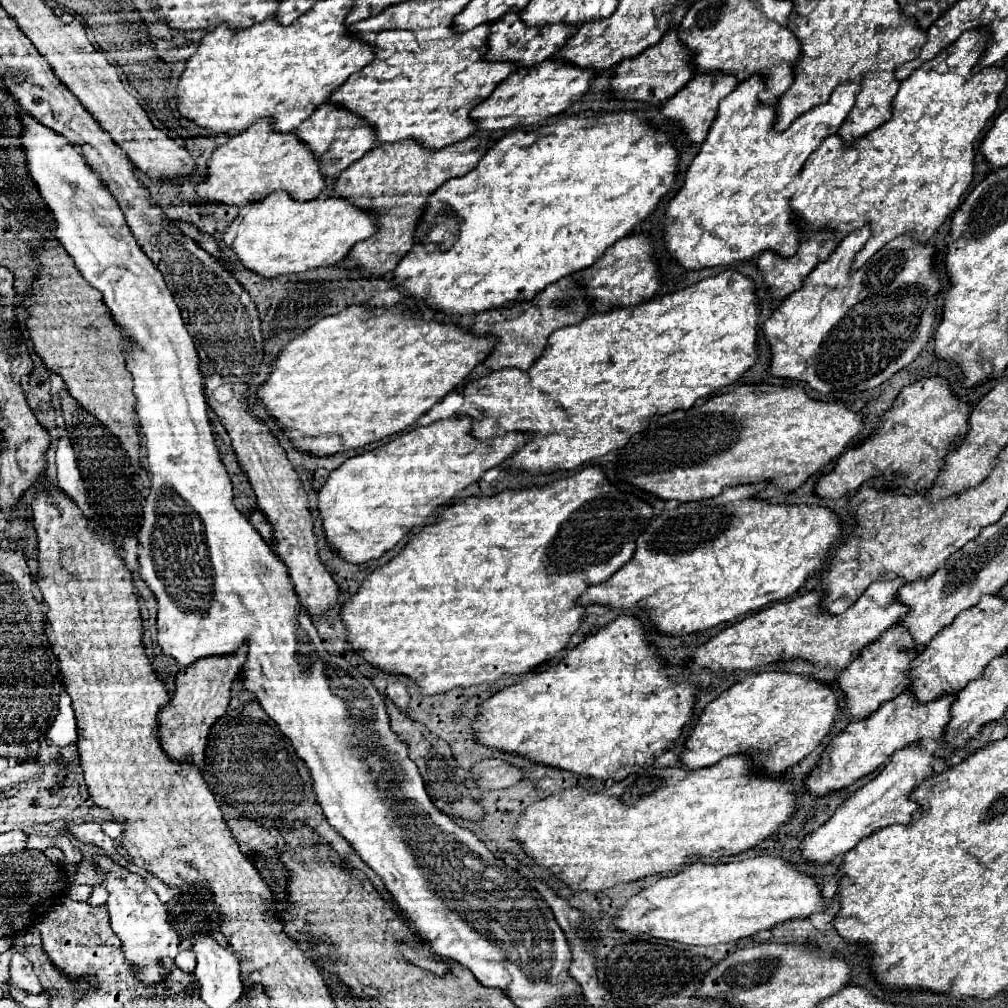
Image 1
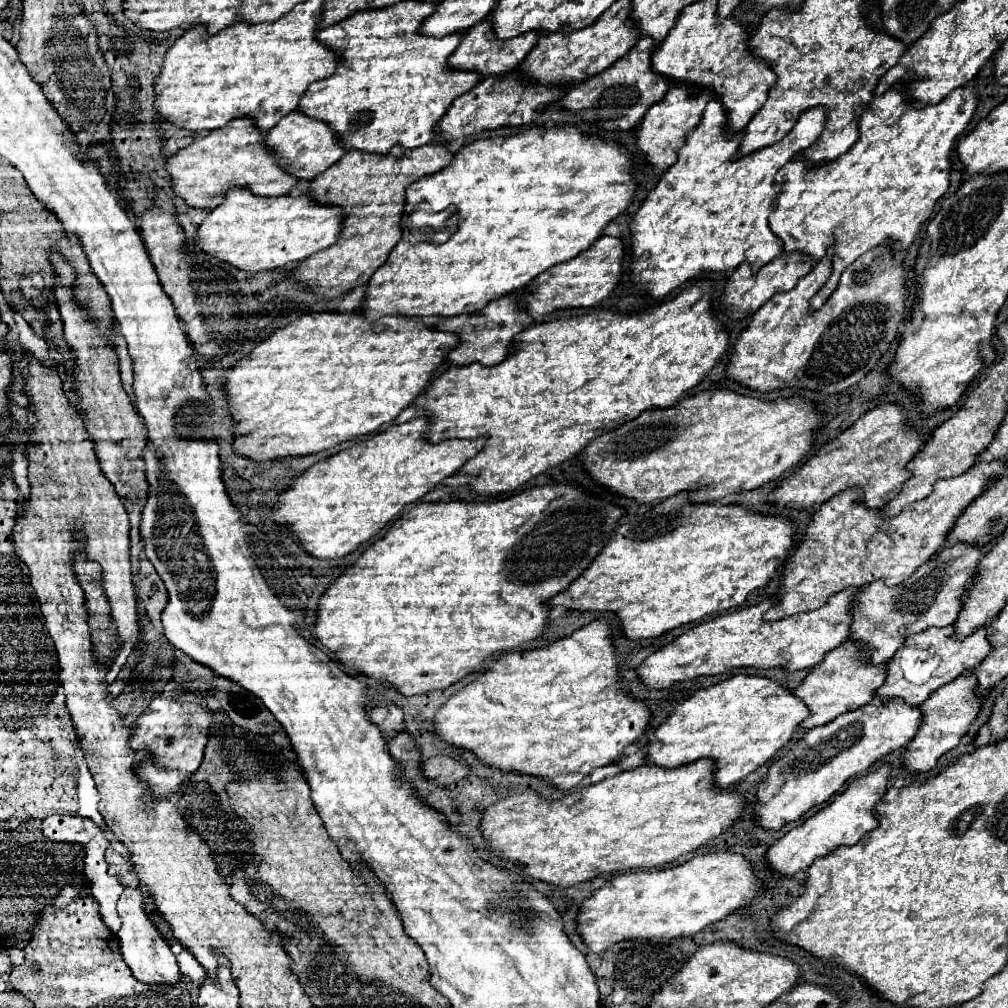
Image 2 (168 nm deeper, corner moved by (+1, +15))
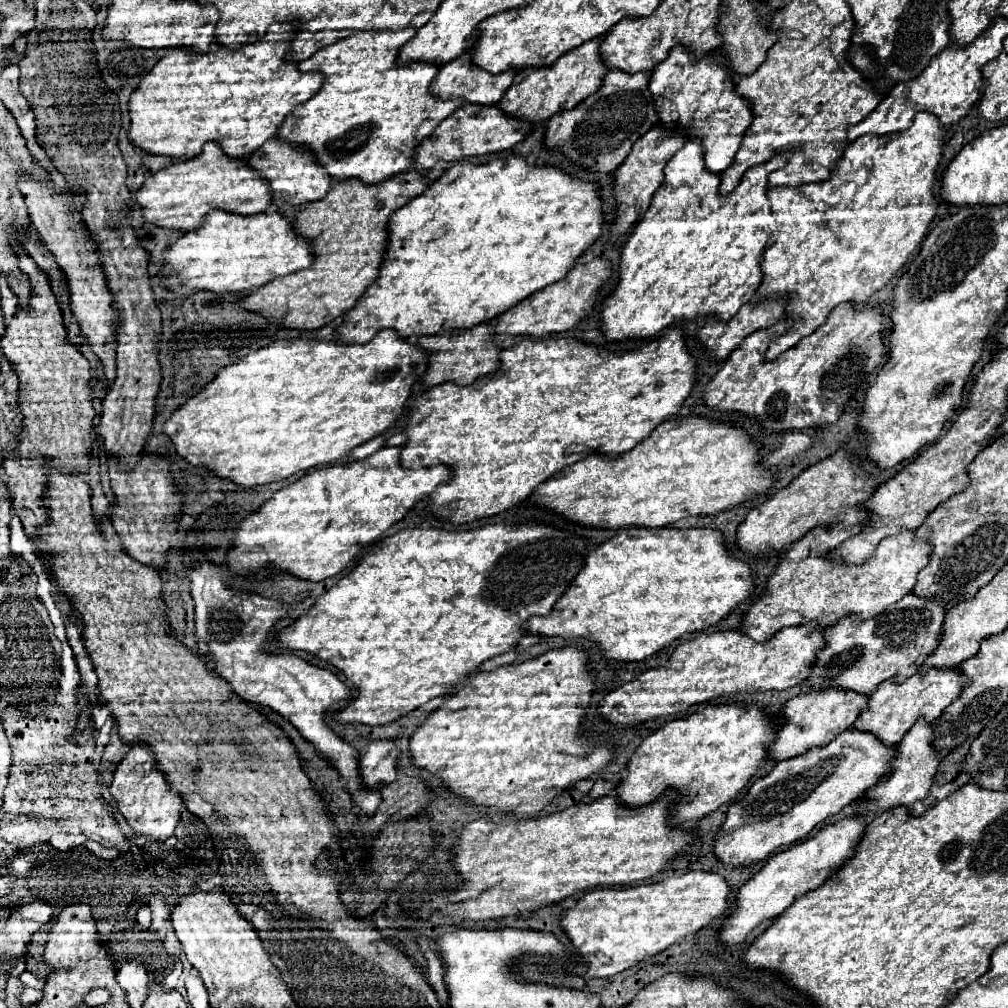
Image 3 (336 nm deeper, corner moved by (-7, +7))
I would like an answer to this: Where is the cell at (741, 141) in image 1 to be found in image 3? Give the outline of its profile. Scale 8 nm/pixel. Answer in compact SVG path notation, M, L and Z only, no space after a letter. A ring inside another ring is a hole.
M700 137L690 139L684 149L680 149L666 165L666 179L652 197L650 209L636 223L630 233L620 259L620 281L614 293L602 305L604 333L608 341L620 339L648 339L660 329L674 325L682 319L694 319L696 315L716 313L722 319L734 317L734 313L748 301L756 297L762 285L760 259L764 251L772 245L776 231L774 211L768 199L768 175L776 169L784 169L790 153L778 153L770 161L750 167L740 185L728 193L720 193L720 173L712 173L704 165L704 145Z

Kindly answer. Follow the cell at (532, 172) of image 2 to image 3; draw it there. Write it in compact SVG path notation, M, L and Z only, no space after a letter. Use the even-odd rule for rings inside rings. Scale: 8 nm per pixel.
M518 155L480 165L468 159L456 161L426 193L392 213L388 225L390 243L380 265L380 275L362 299L358 299L356 307L342 315L338 341L366 343L386 327L396 329L400 337L436 335L442 331L470 329L496 319L534 291L566 277L578 257L602 235L602 205L598 183L578 179L560 167L532 167Z

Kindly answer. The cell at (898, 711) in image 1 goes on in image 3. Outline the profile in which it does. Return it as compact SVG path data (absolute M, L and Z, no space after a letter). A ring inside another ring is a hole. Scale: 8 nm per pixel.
M848 729L824 747L812 747L802 755L796 755L786 761L778 761L776 767L766 777L758 779L750 787L748 795L742 801L734 803L728 809L728 817L720 827L720 833L714 843L716 855L730 865L750 865L754 861L764 859L768 853L772 853L782 845L790 845L804 839L814 829L814 825L822 823L830 815L840 813L854 799L862 797L866 789L874 785L874 781L880 781L880 777L890 769L894 755L898 755L896 745L886 745L874 733Z

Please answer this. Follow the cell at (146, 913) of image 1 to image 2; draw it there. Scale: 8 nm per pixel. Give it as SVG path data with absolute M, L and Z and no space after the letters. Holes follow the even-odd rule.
M124 889L122 897L118 899L118 915L122 917L122 929L118 931L116 937L120 943L122 957L138 981L150 985L176 985L180 977L176 957L170 951L170 945L160 937L160 933L152 925L142 905L144 905L144 895L140 889Z

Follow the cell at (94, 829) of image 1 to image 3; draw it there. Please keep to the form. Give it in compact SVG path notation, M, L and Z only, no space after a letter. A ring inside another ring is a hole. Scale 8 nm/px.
M54 833L50 837L50 845L59 851L70 851L86 843L86 835L68 835L68 833Z

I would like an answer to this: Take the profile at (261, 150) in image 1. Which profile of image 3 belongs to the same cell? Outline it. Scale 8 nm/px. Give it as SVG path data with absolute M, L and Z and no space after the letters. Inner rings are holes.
M218 141L206 143L202 153L192 159L156 171L140 187L136 201L142 205L148 223L182 231L198 229L212 209L254 215L266 211L274 203L270 185L262 175L258 175L258 169L250 169L246 159L228 157Z

